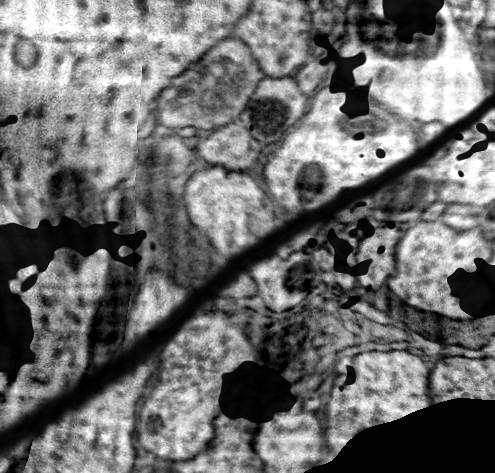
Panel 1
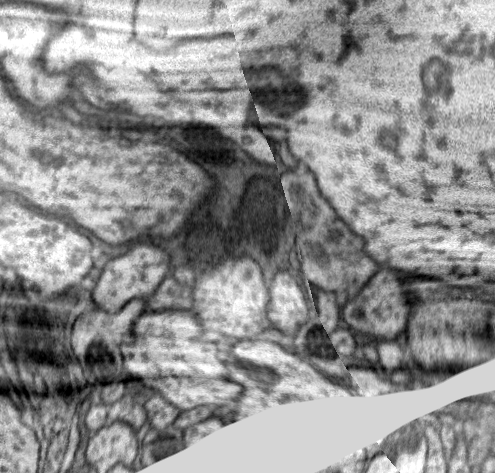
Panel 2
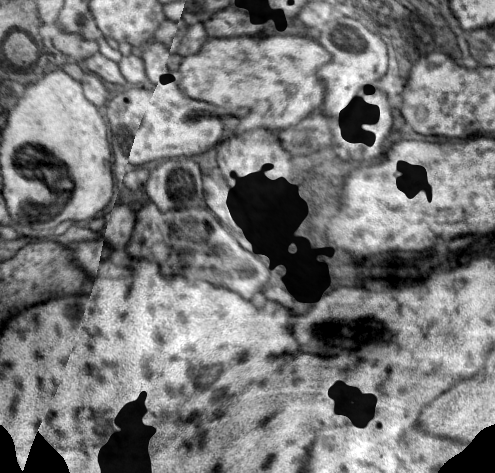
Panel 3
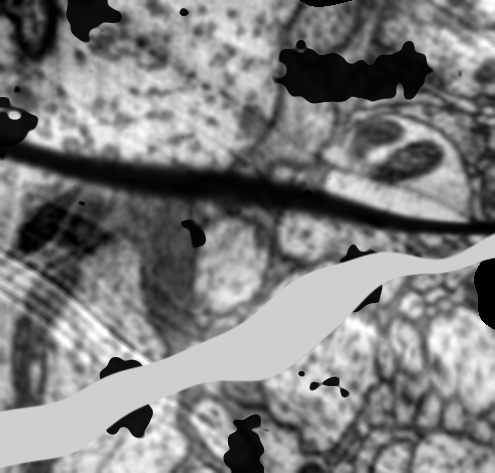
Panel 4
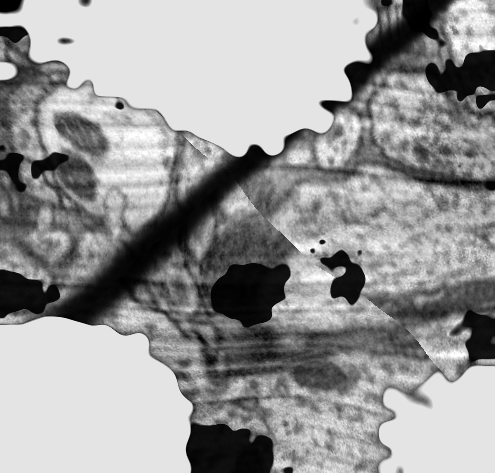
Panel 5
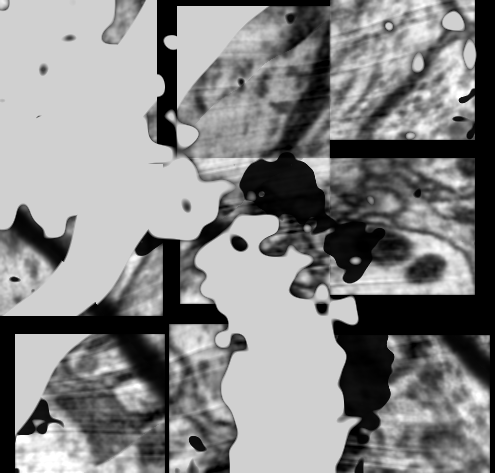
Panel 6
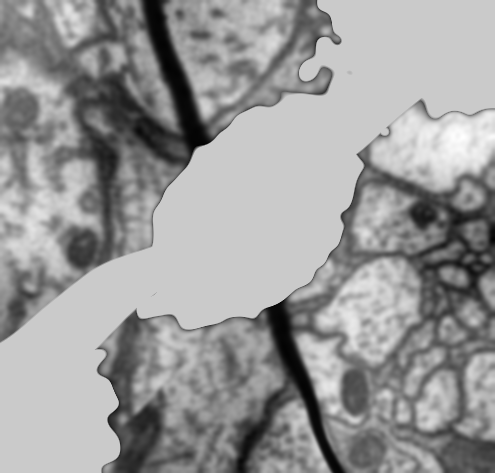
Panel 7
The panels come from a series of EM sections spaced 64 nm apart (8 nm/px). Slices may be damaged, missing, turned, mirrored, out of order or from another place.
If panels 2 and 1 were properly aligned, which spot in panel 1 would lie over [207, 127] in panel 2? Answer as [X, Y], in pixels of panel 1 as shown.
[95, 319]

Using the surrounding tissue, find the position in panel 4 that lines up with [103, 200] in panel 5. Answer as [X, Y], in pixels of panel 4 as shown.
[354, 149]

